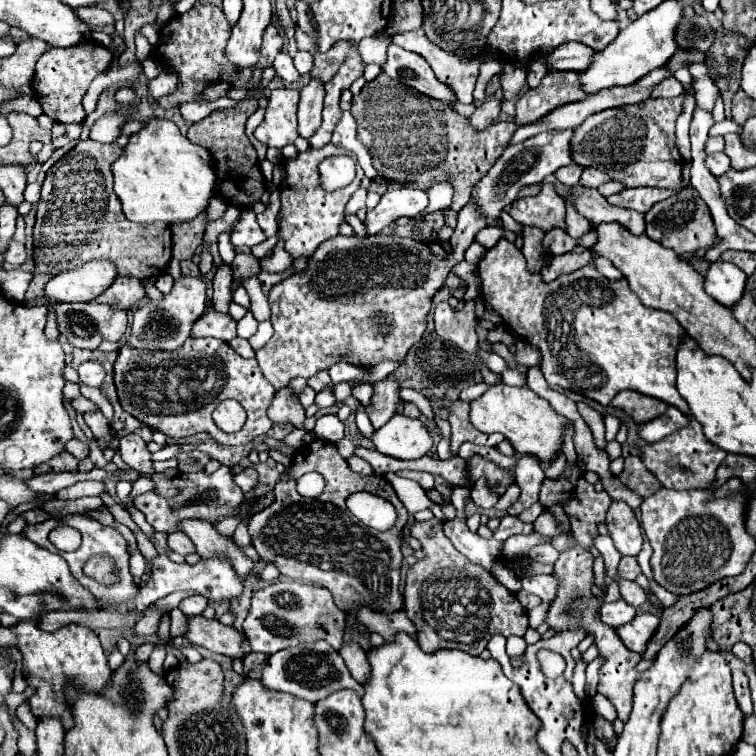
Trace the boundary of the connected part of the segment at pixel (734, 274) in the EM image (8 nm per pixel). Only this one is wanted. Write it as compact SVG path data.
M715 261L709 263L709 269L705 273L705 291L721 305L731 307L731 303L737 303L737 299L741 299L745 279L747 275L743 271L737 271L733 263Z

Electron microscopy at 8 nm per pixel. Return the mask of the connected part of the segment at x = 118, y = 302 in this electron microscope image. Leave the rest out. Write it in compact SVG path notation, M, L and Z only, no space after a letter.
M117 277L115 283L101 297L88 303L104 303L113 307L121 307L121 309L131 309L143 301L147 301L147 291L139 279Z

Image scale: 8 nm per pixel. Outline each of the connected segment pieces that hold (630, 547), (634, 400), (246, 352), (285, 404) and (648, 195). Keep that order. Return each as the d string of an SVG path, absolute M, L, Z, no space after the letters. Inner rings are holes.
M613 501L607 511L607 529L621 555L637 555L643 545L643 533L633 509L623 501Z
M621 391L613 401L613 407L623 409L625 413L629 413L637 423L647 423L657 419L659 415L665 413L665 409L669 407L665 401L637 393L637 391Z
M236 337L228 342L228 344L242 357L255 357L255 351L250 346L248 340Z
M279 389L271 401L269 417L273 423L293 423L295 427L303 427L305 423L305 411L301 403L295 403L295 399L289 399L287 389Z
M637 187L637 189L625 189L621 193L609 195L607 201L617 207L627 207L627 209L645 213L645 211L649 211L649 207L653 203L667 199L669 195L675 195L675 191L665 191L665 189L657 189L657 187Z

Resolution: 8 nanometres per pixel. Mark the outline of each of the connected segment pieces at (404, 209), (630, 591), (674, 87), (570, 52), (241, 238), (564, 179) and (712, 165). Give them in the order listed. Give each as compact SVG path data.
M397 189L383 193L379 205L367 211L367 233L377 235L383 227L391 225L403 215L417 217L427 207L427 193L421 189Z
M621 579L619 581L619 587L621 587L621 597L627 601L627 603L631 603L631 605L635 605L635 607L639 607L639 605L643 605L645 601L647 601L647 591L643 589L643 587L639 587L635 581L625 581L625 579Z
M667 77L663 79L659 85L653 87L653 93L651 97L657 99L657 97L677 97L683 93L683 85L675 79L675 77Z
M569 41L547 57L547 67L553 71L585 71L585 67L591 65L595 53L597 51L593 51L589 45Z
M249 209L249 211L241 211L233 231L231 231L231 243L241 249L241 247L247 247L251 249L253 245L265 241L265 235L255 219L255 211Z
M571 163L571 165L567 165L567 167L559 167L553 175L555 175L555 179L561 181L563 185L573 187L573 185L579 183L579 177L581 177L581 165Z
M721 151L721 153L713 153L713 155L707 155L707 167L709 167L709 171L715 175L715 177L719 177L719 175L725 175L725 171L729 171L729 167L731 167L731 161L729 161L729 157Z

